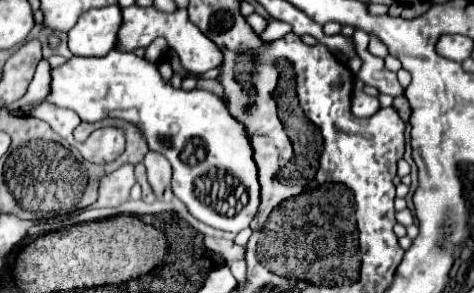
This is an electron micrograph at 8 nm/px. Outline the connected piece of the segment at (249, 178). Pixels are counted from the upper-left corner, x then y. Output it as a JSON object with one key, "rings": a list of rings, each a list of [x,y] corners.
{"rings":[[[111,51],[105,57],[71,57],[65,65],[51,71],[51,95],[47,97],[49,103],[59,107],[73,109],[83,121],[97,123],[103,119],[123,119],[135,125],[151,151],[165,155],[173,167],[171,189],[175,197],[179,197],[189,213],[207,223],[209,227],[239,233],[247,229],[251,219],[259,207],[259,181],[257,181],[257,167],[253,161],[253,149],[245,135],[245,129],[239,121],[235,121],[225,103],[211,91],[205,89],[175,89],[169,81],[165,81],[155,63],[149,63],[135,53]]]}

